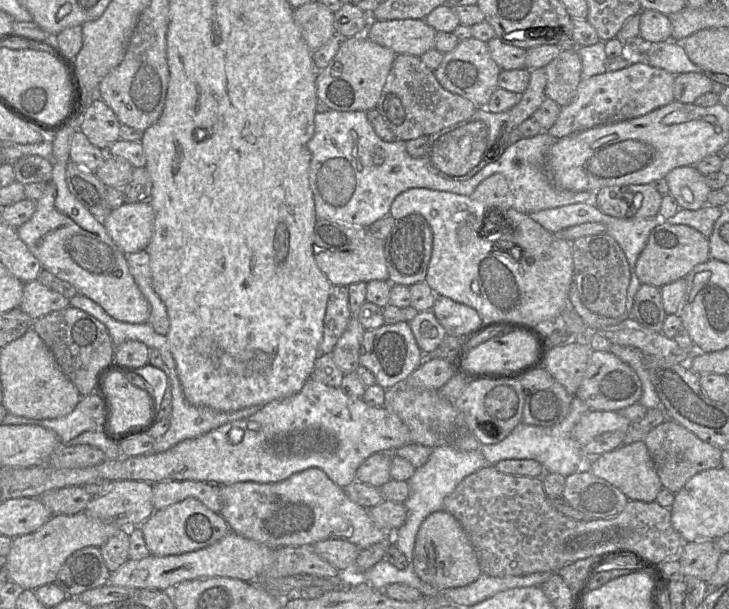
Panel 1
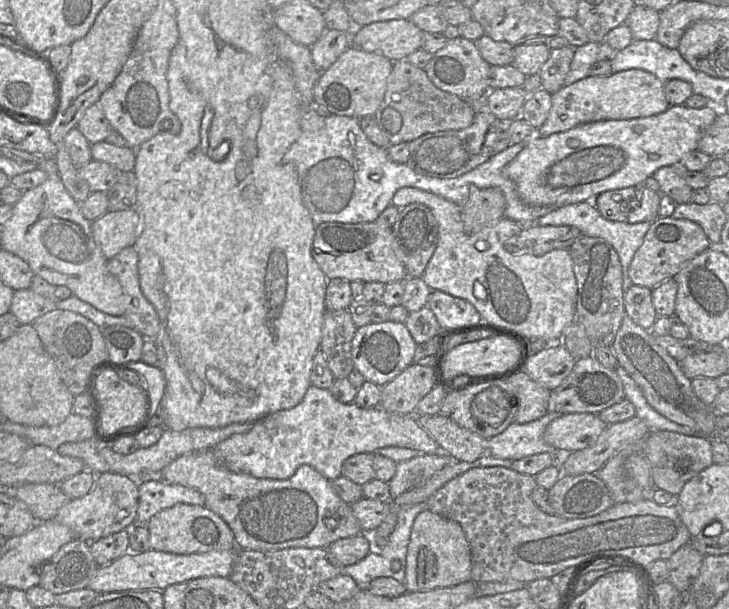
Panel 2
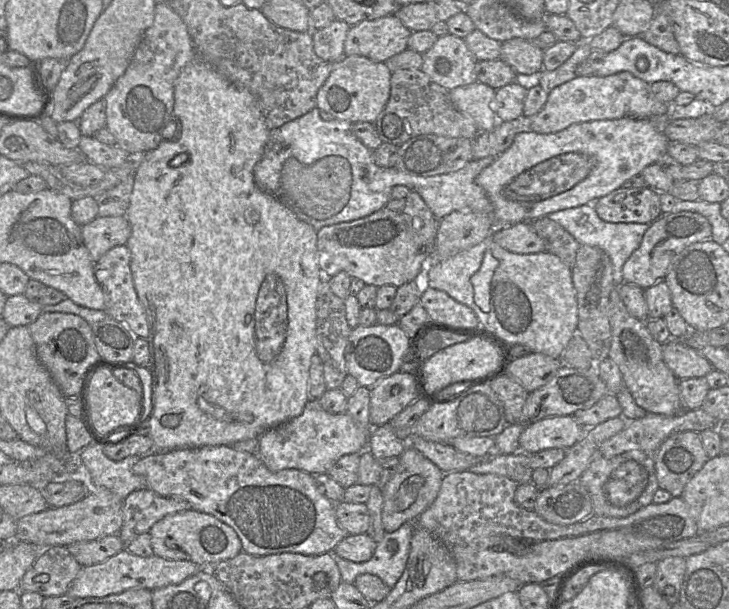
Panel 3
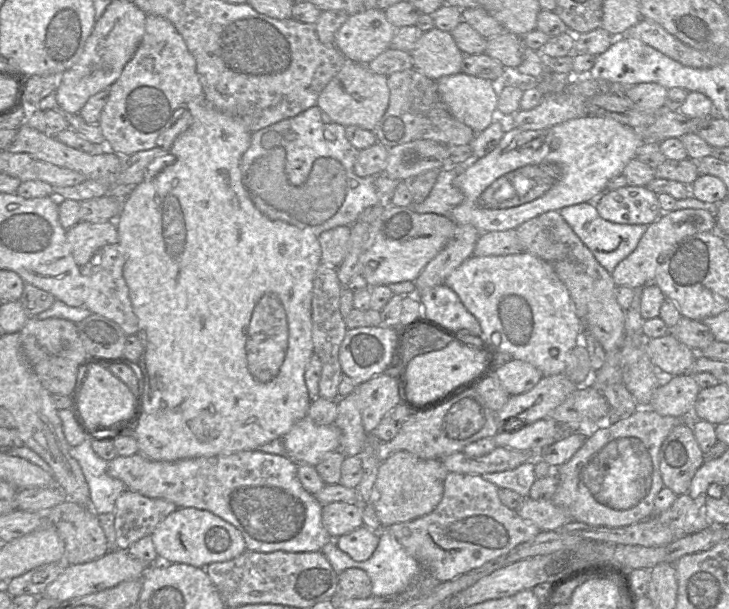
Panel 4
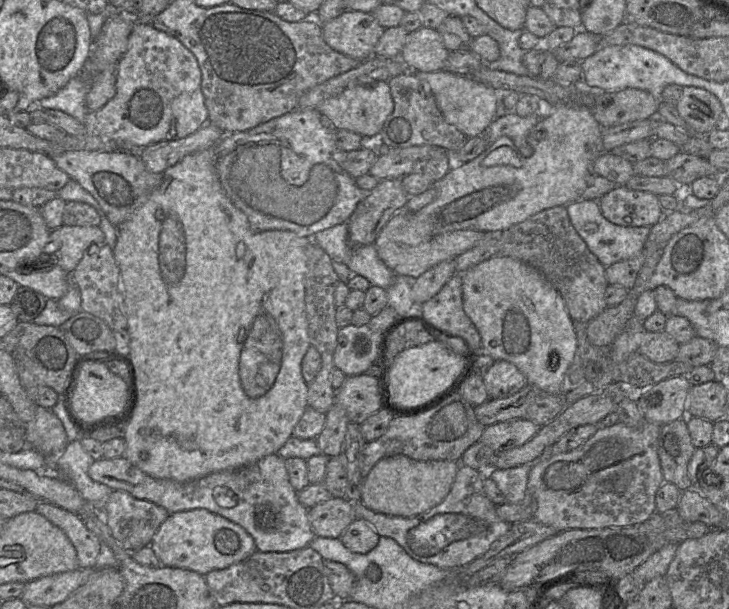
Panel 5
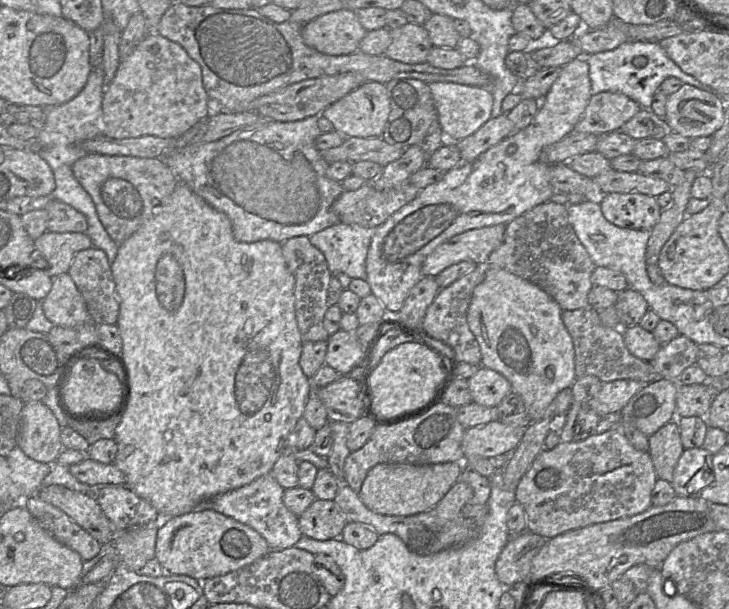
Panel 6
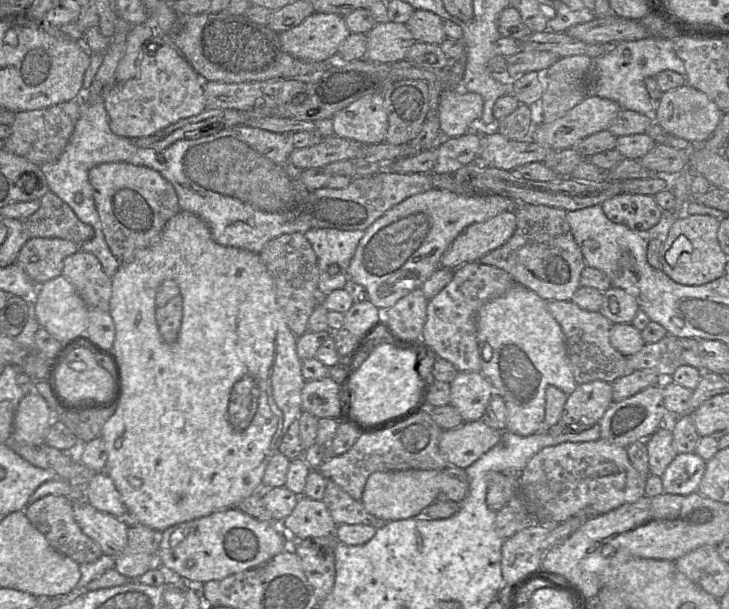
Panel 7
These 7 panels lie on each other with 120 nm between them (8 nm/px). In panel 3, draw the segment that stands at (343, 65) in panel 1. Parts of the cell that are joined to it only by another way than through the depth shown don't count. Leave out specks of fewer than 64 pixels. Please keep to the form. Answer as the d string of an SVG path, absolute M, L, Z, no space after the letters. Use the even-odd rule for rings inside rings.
M343 56L332 64L332 70L316 96L316 106L337 120L350 123L375 123L390 96L392 72L384 62L374 62L364 56Z

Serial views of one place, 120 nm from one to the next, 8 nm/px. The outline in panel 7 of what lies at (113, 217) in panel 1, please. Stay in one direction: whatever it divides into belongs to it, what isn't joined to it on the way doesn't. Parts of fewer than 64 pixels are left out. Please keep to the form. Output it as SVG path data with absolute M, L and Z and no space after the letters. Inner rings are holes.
M30 238L16 258L27 276L41 285L62 275L64 260L78 252L81 244L59 238Z

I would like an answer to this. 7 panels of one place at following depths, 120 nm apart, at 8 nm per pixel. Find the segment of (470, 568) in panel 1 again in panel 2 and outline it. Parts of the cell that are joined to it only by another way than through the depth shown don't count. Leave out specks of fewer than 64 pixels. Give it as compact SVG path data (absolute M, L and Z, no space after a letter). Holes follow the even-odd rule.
M429 510L414 520L406 558L404 586L407 592L453 587L471 581L471 549L461 526Z

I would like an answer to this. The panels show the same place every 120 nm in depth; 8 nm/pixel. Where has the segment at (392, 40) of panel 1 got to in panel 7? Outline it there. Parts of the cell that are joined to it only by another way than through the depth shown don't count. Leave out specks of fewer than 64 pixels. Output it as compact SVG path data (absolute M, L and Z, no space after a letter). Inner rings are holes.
M315 12L299 25L279 33L283 50L297 59L334 60L340 44L351 34L345 16Z

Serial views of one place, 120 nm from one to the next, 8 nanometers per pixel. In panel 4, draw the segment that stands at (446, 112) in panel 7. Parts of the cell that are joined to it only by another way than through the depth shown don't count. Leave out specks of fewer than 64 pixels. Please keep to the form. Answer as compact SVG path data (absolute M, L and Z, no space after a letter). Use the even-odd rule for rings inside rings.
M462 72L441 77L436 83L448 111L476 134L498 117L498 84Z

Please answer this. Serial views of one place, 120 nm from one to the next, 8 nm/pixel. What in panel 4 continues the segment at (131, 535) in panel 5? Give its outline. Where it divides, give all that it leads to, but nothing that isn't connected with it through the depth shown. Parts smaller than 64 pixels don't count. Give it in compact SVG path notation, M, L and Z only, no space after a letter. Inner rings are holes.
M126 489L115 503L117 548L128 550L134 542L151 536L157 525L177 508L172 502L149 498Z

